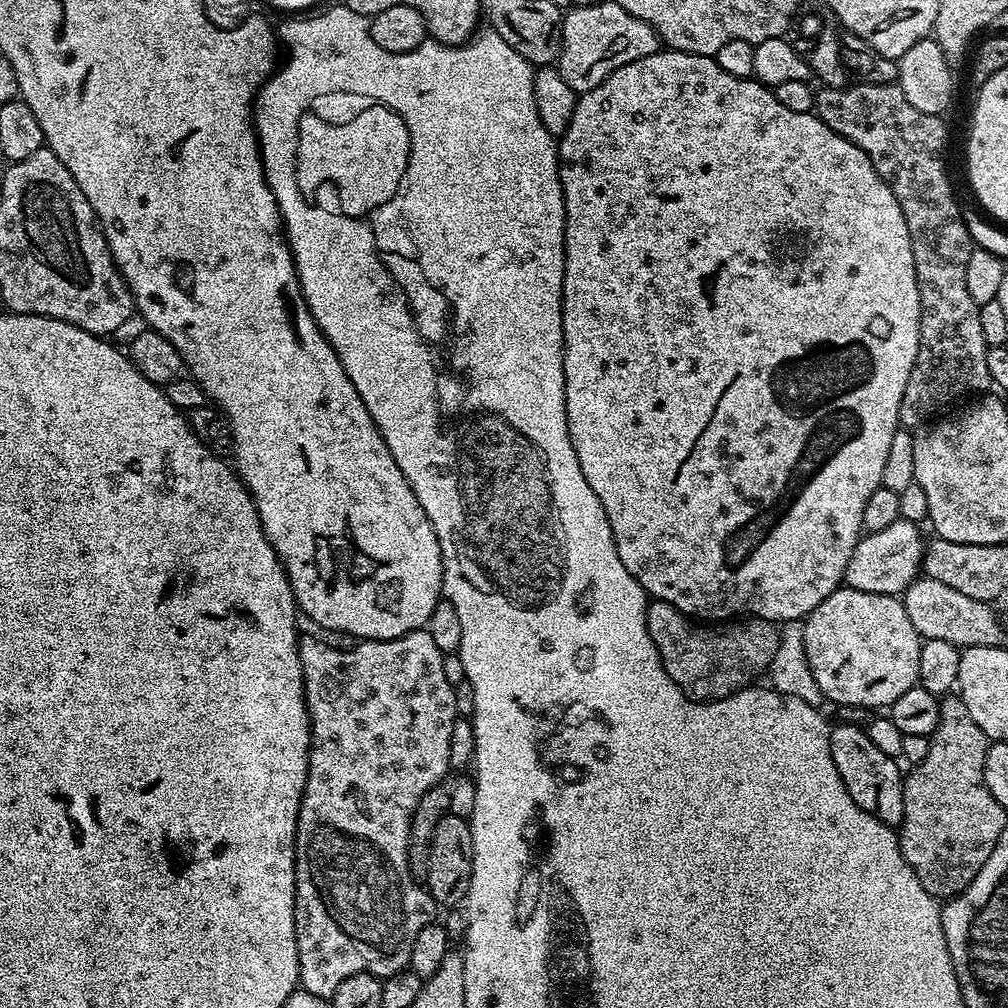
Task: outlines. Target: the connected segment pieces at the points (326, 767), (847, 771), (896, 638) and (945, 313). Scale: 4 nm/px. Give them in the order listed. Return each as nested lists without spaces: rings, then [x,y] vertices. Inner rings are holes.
[[[427,630],[411,632],[393,640],[361,640],[353,648],[331,648],[306,634],[300,636],[300,657],[304,675],[304,701],[308,703],[308,717],[312,723],[312,749],[308,755],[306,790],[302,794],[300,813],[296,823],[296,941],[298,942],[299,987],[303,991],[331,998],[354,974],[365,972],[370,976],[387,978],[405,971],[410,965],[410,950],[414,950],[414,938],[422,926],[433,923],[438,905],[428,893],[427,887],[418,882],[408,869],[408,835],[410,822],[422,794],[437,787],[450,772],[450,730],[456,721],[454,684],[448,681],[448,668],[444,665],[445,653],[438,650],[434,638]]]
[[[840,722],[840,725],[832,728],[830,754],[834,758],[834,766],[838,766],[838,774],[850,798],[854,798],[862,810],[874,814],[874,818],[884,824],[898,826],[904,813],[904,776],[900,772],[901,765],[893,757],[882,754],[882,750],[870,742],[867,731],[861,725],[847,722]]]
[[[841,586],[836,589],[834,594],[830,594],[830,598],[826,598],[826,602],[819,604],[814,611],[803,621],[804,627],[804,644],[806,658],[809,659],[810,670],[814,674],[814,679],[818,682],[818,686],[824,692],[825,701],[840,704],[839,706],[847,706],[850,708],[866,708],[869,710],[887,709],[898,698],[902,698],[902,694],[906,694],[906,690],[917,687],[918,684],[918,654],[920,653],[920,645],[922,638],[918,634],[918,630],[914,630],[914,626],[910,622],[910,617],[906,615],[903,599],[895,596],[887,596],[886,594],[870,594],[862,590],[854,590],[847,586]]]
[[[859,82],[849,83],[843,88],[830,88],[827,86],[821,87],[816,92],[816,107],[814,115],[823,122],[826,126],[830,126],[830,130],[834,130],[834,134],[838,134],[842,138],[846,138],[850,142],[854,142],[854,146],[858,146],[870,158],[870,162],[874,166],[874,170],[878,170],[878,174],[890,186],[890,190],[898,198],[898,202],[904,211],[906,218],[906,226],[910,230],[910,238],[912,239],[912,249],[914,250],[914,274],[918,282],[918,290],[920,291],[920,337],[918,338],[918,358],[914,362],[914,370],[910,370],[910,382],[906,382],[906,390],[902,394],[902,406],[900,407],[900,424],[905,429],[916,430],[921,426],[927,425],[937,414],[943,413],[944,407],[947,404],[952,404],[955,400],[960,400],[963,396],[968,396],[971,392],[974,394],[984,394],[993,387],[992,379],[990,378],[990,370],[986,370],[986,354],[989,346],[986,338],[982,338],[982,326],[978,319],[980,313],[980,305],[974,302],[974,298],[970,298],[970,290],[966,290],[966,261],[970,259],[974,243],[971,238],[970,231],[967,229],[967,224],[964,221],[965,213],[956,205],[956,196],[952,193],[952,184],[948,181],[948,168],[944,165],[944,147],[948,144],[948,128],[943,123],[941,117],[931,116],[930,114],[922,114],[922,110],[914,110],[914,106],[910,106],[910,101],[906,99],[906,94],[902,94],[899,84],[861,84]]]

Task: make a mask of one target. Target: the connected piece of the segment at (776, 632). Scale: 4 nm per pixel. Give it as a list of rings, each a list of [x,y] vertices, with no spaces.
[[[661,600],[649,603],[646,626],[666,674],[697,702],[721,700],[737,688],[749,687],[755,676],[763,677],[778,649],[781,631],[773,621],[755,618],[723,626],[705,626]]]

